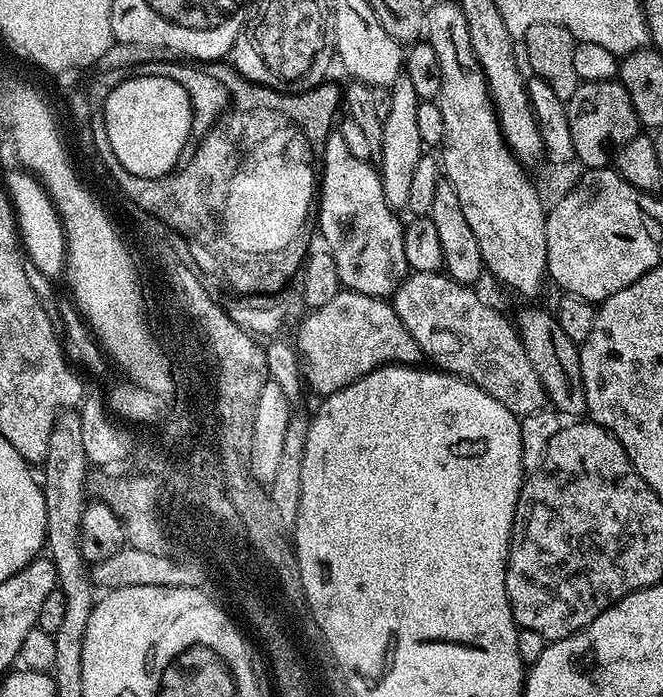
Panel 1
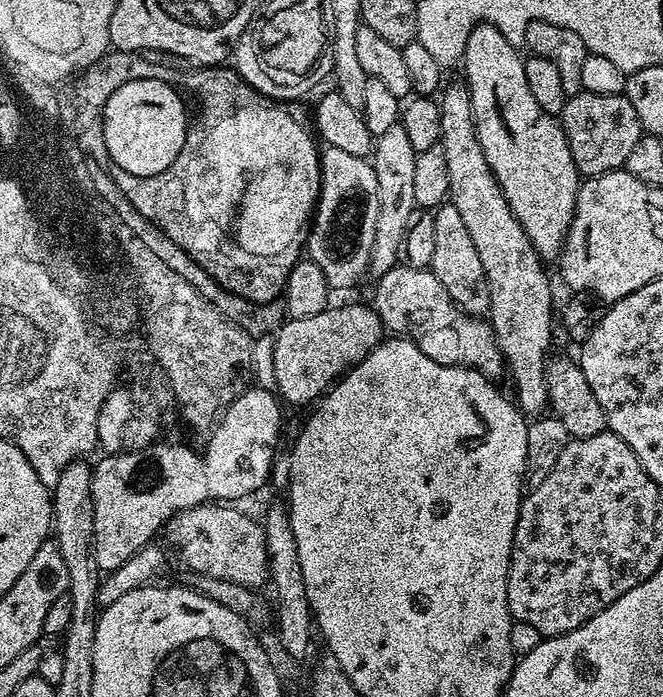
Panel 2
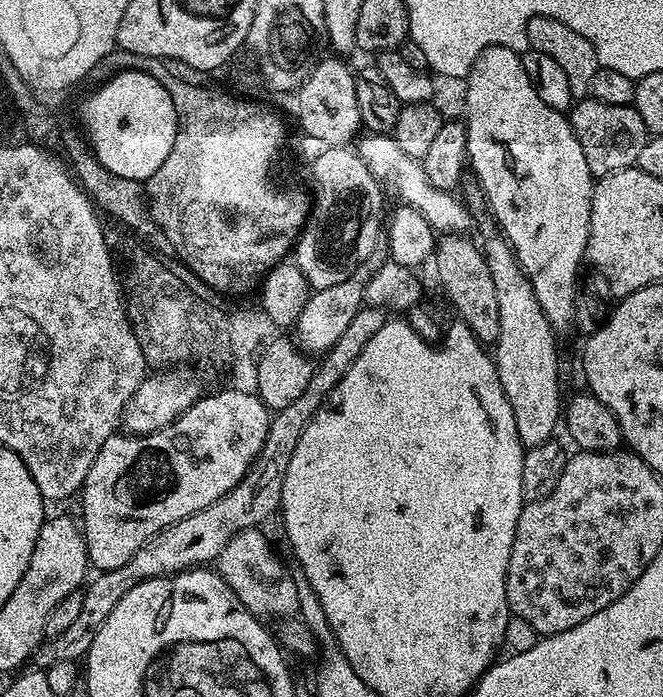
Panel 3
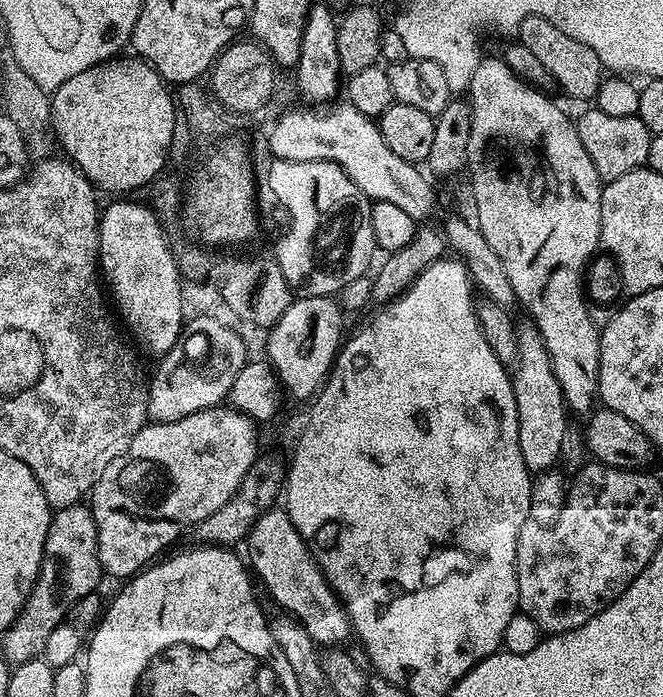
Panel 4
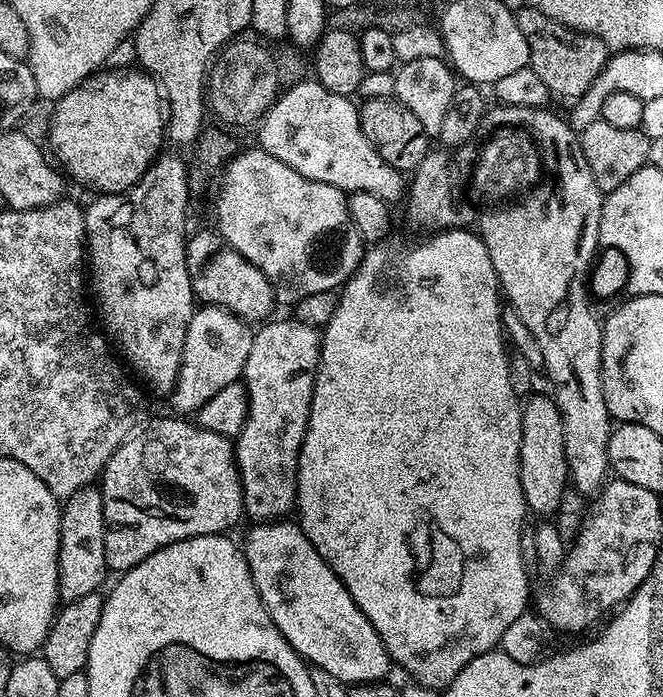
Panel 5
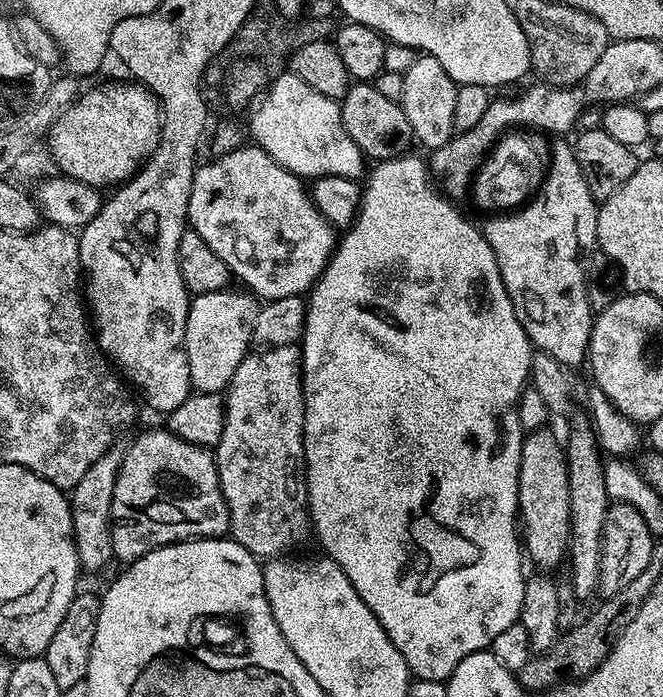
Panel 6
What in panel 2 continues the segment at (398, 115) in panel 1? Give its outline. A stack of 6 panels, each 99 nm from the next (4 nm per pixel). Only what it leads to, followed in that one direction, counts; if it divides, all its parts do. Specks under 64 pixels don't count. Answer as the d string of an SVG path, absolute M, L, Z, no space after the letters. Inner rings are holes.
M401 124L390 126L386 134L375 137L370 163L374 178L378 178L378 222L374 226L374 246L370 252L367 275L372 278L385 276L400 264L400 247L406 234L410 214L417 212L414 198L414 162L417 152L410 144L410 137Z

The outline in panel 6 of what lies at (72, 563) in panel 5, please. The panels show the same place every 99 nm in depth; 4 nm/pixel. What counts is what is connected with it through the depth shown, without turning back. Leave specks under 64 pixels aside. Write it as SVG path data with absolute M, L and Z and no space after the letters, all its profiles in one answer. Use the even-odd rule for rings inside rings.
M110 450L82 474L78 486L70 489L70 503L72 506L72 533L78 550L81 569L85 573L96 572L104 568L112 555L112 499L114 498L114 482L118 478L121 453Z

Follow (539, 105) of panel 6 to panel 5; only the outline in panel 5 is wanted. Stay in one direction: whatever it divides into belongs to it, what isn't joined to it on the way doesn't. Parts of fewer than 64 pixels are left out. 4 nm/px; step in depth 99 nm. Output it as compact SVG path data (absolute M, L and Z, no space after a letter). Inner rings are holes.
M463 144L461 148L440 146L437 149L437 152L436 149L429 150L426 158L418 162L406 188L408 216L418 227L425 228L425 233L428 234L449 228L468 228L475 225L478 220L477 209L472 209L469 185L472 169L477 161L477 145Z

